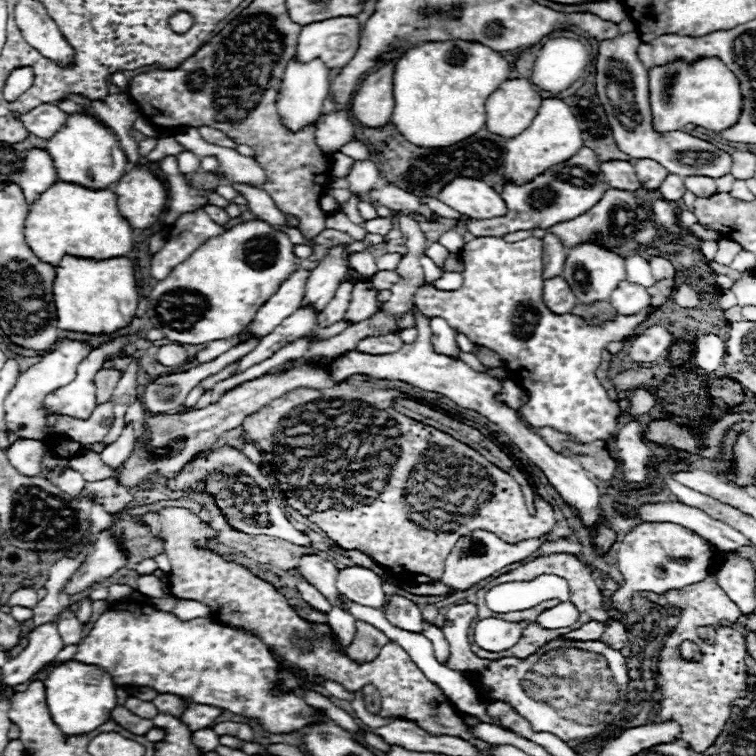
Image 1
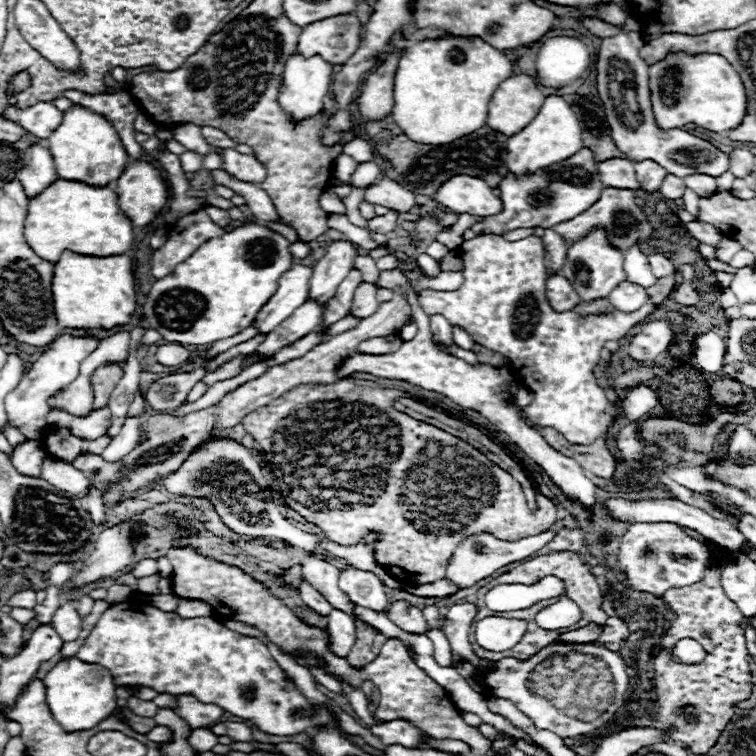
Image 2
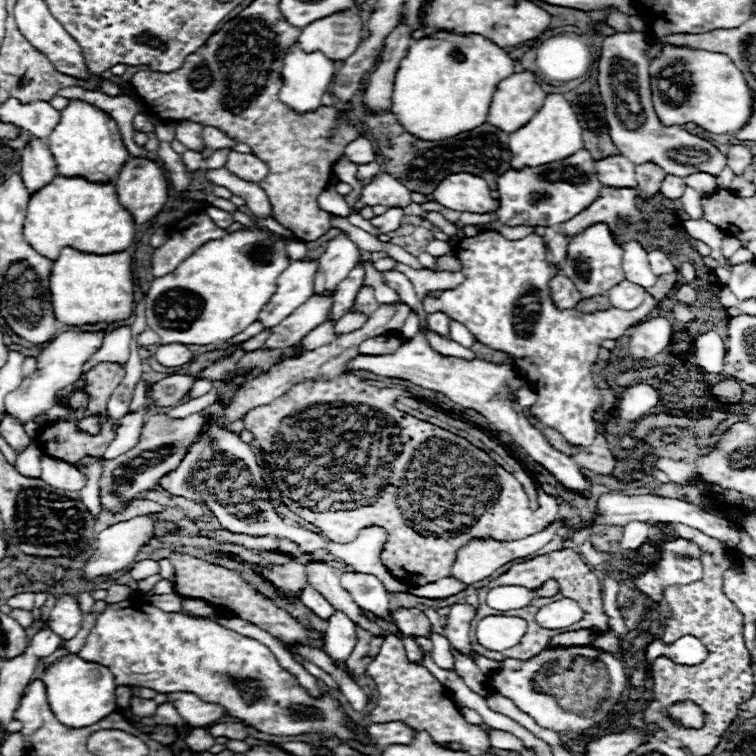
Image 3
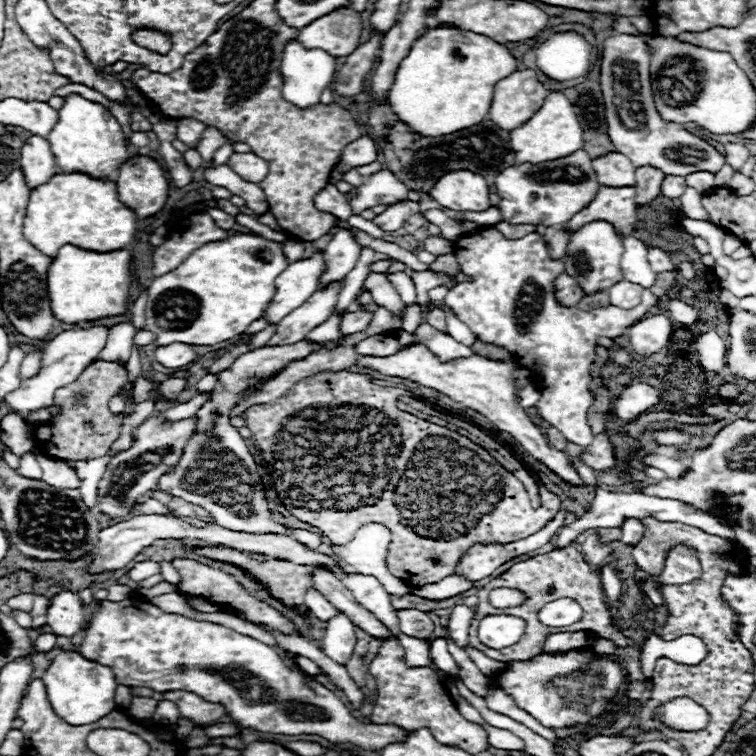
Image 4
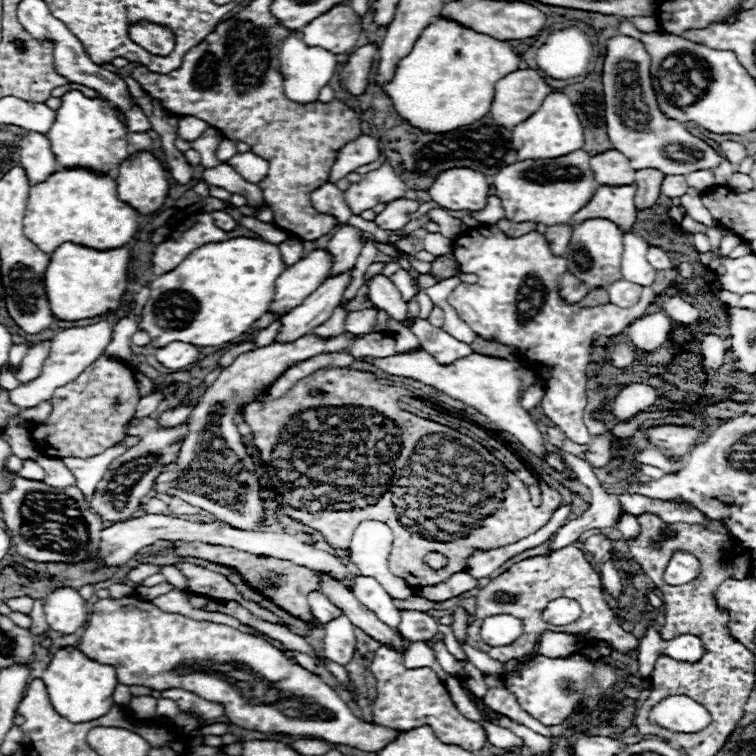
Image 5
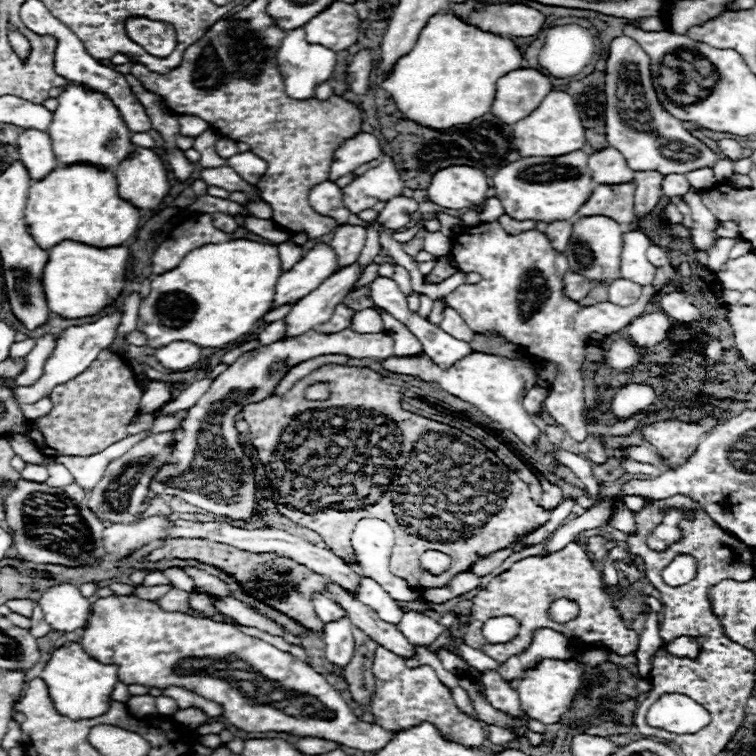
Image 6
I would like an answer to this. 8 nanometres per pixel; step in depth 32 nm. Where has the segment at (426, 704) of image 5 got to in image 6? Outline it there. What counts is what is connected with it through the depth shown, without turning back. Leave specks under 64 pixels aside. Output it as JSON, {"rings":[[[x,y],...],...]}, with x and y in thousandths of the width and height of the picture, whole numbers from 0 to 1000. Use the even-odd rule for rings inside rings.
{"rings":[[[500,854],[492,878],[492,892],[497,897],[497,921],[492,926],[492,944],[495,944],[495,955],[500,955],[505,963],[537,966],[558,955],[569,955],[585,968],[590,979],[606,981],[616,989],[638,987],[640,981],[638,958],[632,952],[619,950],[603,937],[595,913],[579,899],[577,889],[569,881],[537,884],[532,868]]]}

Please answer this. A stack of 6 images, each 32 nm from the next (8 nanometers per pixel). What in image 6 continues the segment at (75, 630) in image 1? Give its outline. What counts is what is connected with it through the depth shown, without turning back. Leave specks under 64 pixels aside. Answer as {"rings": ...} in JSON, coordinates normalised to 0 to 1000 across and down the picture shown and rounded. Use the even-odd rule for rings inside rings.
{"rings":[[[95,772],[69,775],[63,783],[56,786],[50,796],[69,833],[98,836],[103,831],[111,831],[116,823],[119,796]]]}

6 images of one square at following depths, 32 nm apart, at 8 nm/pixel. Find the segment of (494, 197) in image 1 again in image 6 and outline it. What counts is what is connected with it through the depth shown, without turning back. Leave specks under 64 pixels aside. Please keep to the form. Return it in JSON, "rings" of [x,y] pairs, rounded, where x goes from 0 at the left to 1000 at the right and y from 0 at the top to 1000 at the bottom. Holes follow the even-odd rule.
{"rings":[[[595,220],[574,230],[563,254],[566,262],[585,275],[627,278],[643,267],[646,235],[624,220]]]}

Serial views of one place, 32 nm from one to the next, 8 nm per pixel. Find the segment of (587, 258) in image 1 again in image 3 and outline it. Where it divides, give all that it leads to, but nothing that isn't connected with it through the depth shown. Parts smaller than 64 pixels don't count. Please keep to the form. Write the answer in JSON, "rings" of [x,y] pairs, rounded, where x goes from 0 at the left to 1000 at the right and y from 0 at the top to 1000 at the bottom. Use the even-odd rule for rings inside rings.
{"rings":[[[786,296],[778,304],[772,304],[770,310],[765,310],[759,317],[754,317],[751,339],[743,349],[743,362],[751,365],[754,370],[759,370],[759,378],[765,381],[765,386],[770,386],[770,394],[799,392],[799,389],[804,389],[807,381],[812,381],[812,376],[820,376],[823,370],[828,370],[823,333],[825,331],[810,317],[804,299]]]}

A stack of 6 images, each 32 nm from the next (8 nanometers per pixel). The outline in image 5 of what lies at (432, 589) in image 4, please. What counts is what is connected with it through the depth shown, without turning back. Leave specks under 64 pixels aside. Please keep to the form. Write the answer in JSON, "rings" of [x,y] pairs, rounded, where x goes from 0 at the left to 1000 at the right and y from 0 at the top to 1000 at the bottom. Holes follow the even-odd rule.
{"rings":[[[601,759],[595,762],[590,770],[585,772],[577,772],[577,775],[563,775],[563,778],[553,778],[553,788],[563,791],[563,794],[571,794],[571,796],[585,796],[585,794],[595,794],[616,780],[624,780],[630,778],[630,770],[627,765],[622,765],[619,759]]]}

